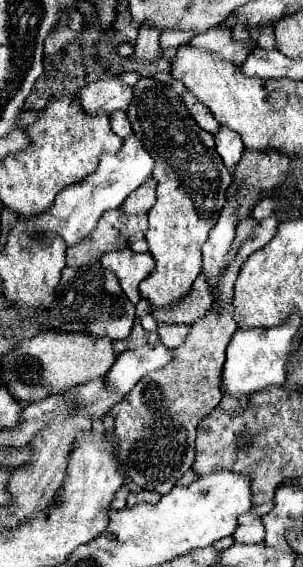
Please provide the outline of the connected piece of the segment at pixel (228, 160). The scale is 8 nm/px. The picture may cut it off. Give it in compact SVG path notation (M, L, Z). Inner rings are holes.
M220 127L220 131L214 135L214 139L216 139L216 151L220 153L224 165L228 169L232 169L240 161L242 151L244 151L244 143L242 143L240 135L232 129Z

